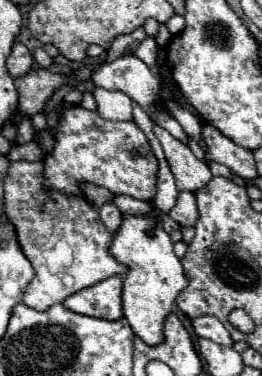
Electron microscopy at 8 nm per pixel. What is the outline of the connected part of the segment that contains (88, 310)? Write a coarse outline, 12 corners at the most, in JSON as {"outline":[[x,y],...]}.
{"outline":[[119,275],[73,293],[65,307],[99,319],[121,317]]}

